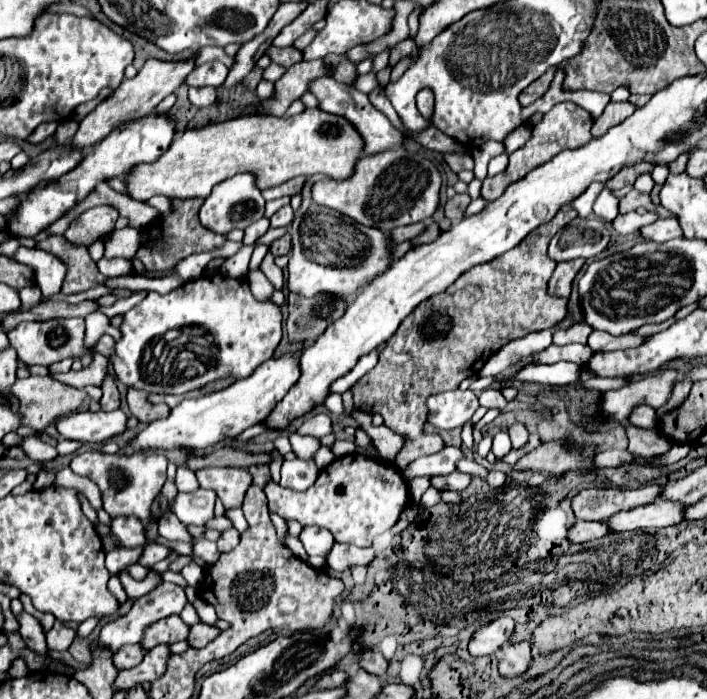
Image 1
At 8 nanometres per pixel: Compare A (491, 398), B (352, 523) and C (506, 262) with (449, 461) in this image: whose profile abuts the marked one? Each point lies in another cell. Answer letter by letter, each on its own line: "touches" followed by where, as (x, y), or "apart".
A: apart
B: touches (403, 476)
C: touches (423, 455)

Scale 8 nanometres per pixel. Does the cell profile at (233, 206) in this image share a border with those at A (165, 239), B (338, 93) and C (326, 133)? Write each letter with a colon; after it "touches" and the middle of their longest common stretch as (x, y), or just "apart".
A: touches (203, 225)
B: apart
C: touches (234, 175)

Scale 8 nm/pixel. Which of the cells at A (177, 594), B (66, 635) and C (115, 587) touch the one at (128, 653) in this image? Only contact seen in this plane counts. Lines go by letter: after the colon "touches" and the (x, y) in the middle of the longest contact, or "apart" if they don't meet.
A: touches (126, 645)
B: apart
C: apart

